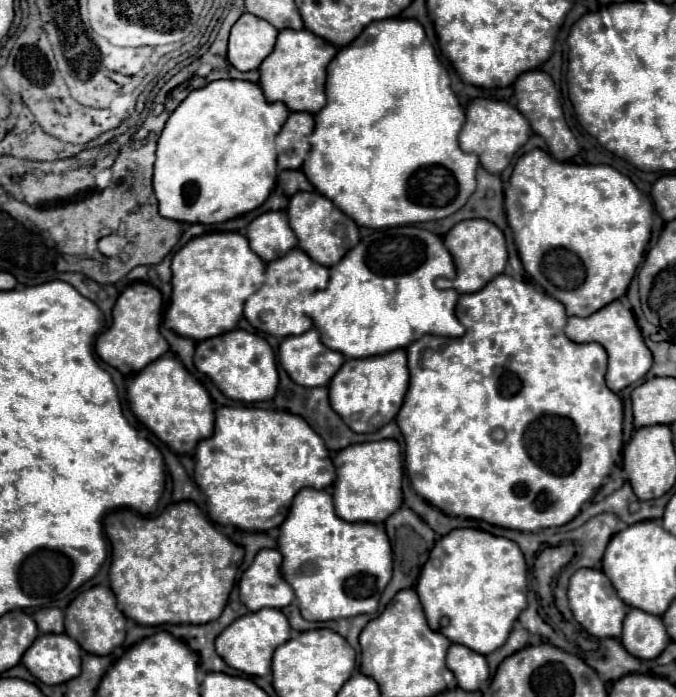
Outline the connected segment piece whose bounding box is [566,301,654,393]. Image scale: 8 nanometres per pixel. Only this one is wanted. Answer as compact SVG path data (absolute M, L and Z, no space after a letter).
M622 301L608 303L606 307L602 307L600 311L596 311L590 317L568 317L566 335L574 343L596 341L606 349L606 353L608 353L606 383L614 393L618 393L626 385L642 379L650 371L650 367L654 363L654 357L652 357L650 349L646 347L646 343L642 339L642 333L638 329L638 323L636 323L632 311L626 305L622 305Z

